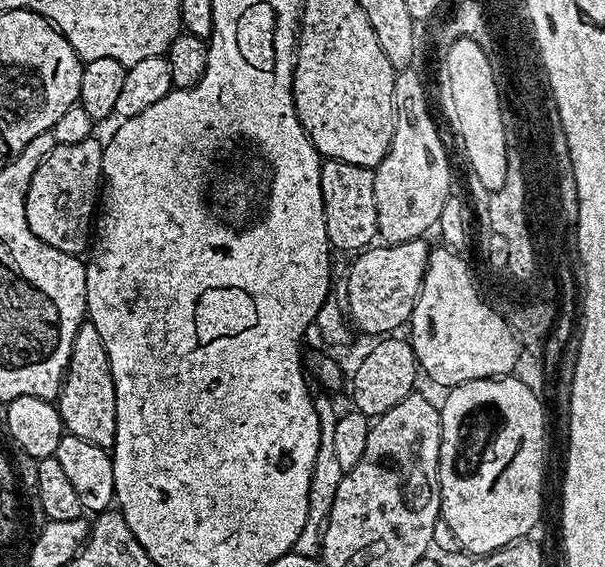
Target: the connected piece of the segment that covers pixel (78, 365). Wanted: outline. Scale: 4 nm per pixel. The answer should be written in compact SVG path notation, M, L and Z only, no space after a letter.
M91 321L81 323L74 337L68 374L64 377L64 386L60 388L58 406L67 434L82 437L82 441L90 441L90 445L109 449L114 446L116 436L114 377L110 369L106 345L102 345L102 337L98 329L94 329Z

